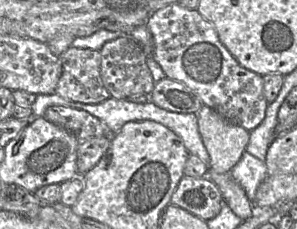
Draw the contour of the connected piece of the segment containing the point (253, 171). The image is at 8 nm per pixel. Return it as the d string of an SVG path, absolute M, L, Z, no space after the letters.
M244 151L229 173L243 187L249 200L253 203L256 190L267 177L268 170L265 162Z

